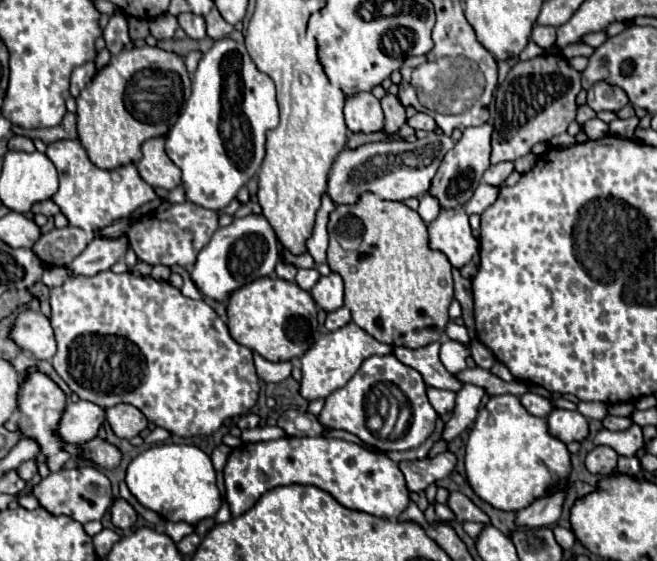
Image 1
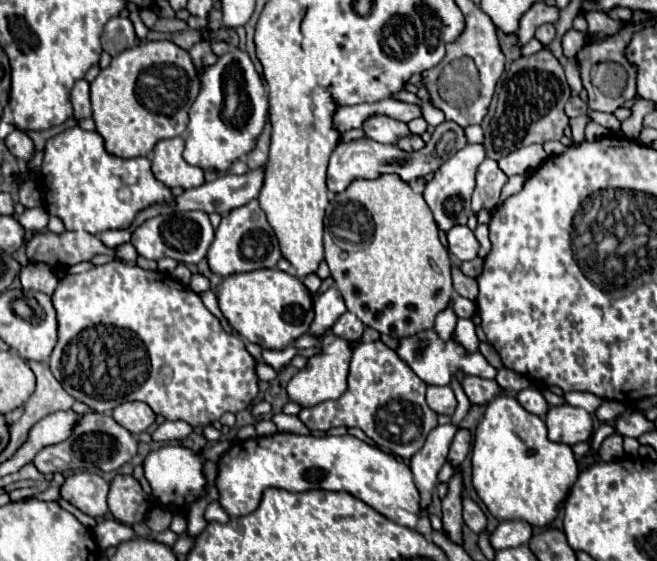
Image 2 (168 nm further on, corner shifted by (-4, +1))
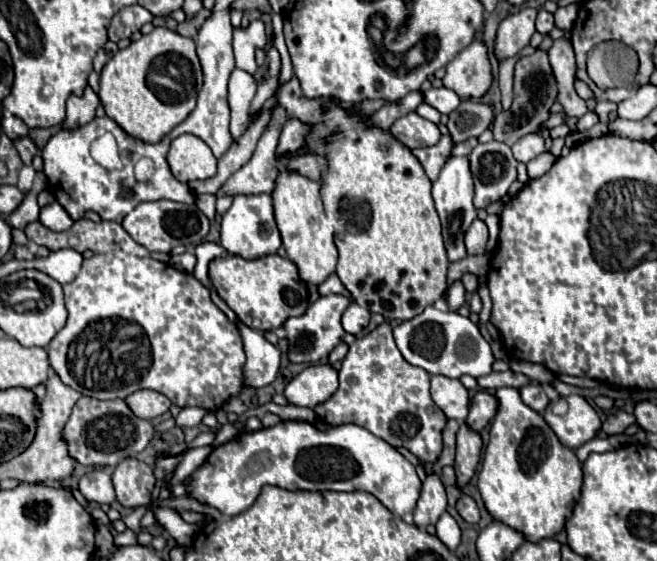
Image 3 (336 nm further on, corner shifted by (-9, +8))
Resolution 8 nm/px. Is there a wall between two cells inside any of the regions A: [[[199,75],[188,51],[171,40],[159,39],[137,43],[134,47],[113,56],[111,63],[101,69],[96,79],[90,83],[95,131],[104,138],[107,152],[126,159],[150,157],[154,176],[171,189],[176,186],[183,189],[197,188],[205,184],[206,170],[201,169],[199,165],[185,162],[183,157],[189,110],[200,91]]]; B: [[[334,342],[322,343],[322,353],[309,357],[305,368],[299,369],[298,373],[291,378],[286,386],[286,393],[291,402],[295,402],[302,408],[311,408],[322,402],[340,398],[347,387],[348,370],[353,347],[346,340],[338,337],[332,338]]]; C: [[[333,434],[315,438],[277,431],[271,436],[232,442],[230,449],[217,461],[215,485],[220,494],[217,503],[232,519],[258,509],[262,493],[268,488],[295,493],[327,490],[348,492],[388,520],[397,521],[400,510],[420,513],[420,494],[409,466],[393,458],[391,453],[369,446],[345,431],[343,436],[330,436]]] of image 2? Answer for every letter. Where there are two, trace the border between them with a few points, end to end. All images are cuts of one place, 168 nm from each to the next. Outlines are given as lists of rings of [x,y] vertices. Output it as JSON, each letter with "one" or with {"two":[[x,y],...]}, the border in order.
{"A":{"two":[[183,137],[174,136],[161,139],[152,148],[150,156]]},"B":"one","C":"one"}

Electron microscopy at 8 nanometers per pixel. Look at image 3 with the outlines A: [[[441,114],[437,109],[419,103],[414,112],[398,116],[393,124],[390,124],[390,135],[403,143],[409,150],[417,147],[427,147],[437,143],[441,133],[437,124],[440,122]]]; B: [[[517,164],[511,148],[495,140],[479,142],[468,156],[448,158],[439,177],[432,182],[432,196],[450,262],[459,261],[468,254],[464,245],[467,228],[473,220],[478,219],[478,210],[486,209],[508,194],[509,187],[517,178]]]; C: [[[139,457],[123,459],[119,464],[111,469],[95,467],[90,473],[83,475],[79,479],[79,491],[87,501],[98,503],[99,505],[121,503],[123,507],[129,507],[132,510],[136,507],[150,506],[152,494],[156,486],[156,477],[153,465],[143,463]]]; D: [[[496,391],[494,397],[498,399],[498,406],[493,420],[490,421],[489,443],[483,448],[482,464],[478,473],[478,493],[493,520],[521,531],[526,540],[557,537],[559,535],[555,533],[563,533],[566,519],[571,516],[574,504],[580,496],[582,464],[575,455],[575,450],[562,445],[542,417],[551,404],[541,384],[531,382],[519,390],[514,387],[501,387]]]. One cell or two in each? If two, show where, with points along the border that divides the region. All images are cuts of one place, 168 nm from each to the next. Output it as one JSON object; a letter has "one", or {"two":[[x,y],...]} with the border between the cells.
{"A":{"two":[[414,112],[425,118],[436,124]]},"B":{"two":[[468,156],[474,185],[473,204],[478,209]]},"C":{"two":[[111,471],[111,484],[116,501]]},"D":{"two":[[519,390],[520,398],[541,414]]}}

